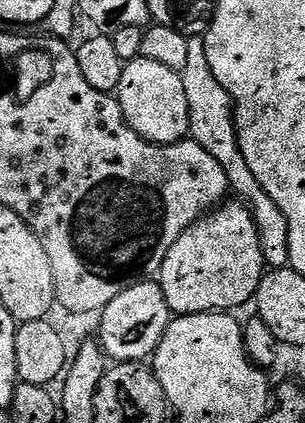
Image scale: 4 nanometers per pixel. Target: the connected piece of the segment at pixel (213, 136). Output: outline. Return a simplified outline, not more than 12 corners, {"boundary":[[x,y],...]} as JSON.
{"boundary":[[190,37],[180,76],[188,137],[249,206],[266,265],[286,269],[289,229],[243,157],[227,88]]}

